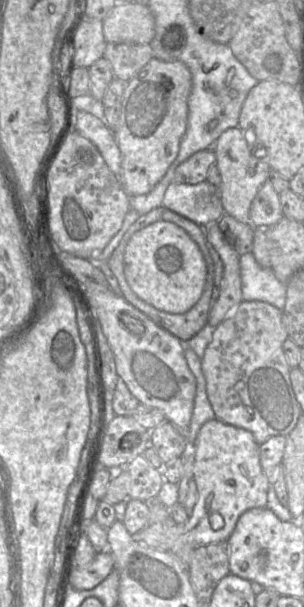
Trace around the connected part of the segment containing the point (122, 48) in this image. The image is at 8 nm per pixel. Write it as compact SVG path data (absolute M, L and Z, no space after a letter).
M107 43L103 56L110 62L115 78L129 81L152 58L150 44Z

